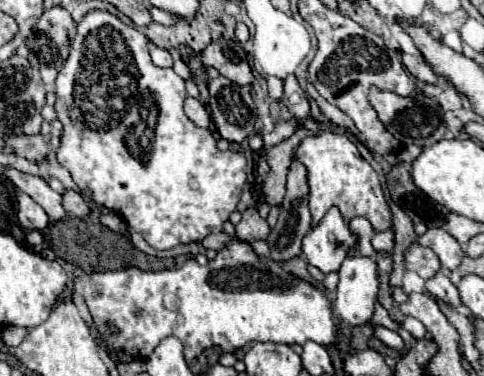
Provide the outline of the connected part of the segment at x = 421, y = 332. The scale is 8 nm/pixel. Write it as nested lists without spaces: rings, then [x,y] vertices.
[[[406,318],[404,322],[402,322],[402,326],[414,336],[414,338],[424,338],[424,336],[428,336],[428,330],[426,330],[426,326],[422,326],[422,322],[418,322],[416,318]]]

